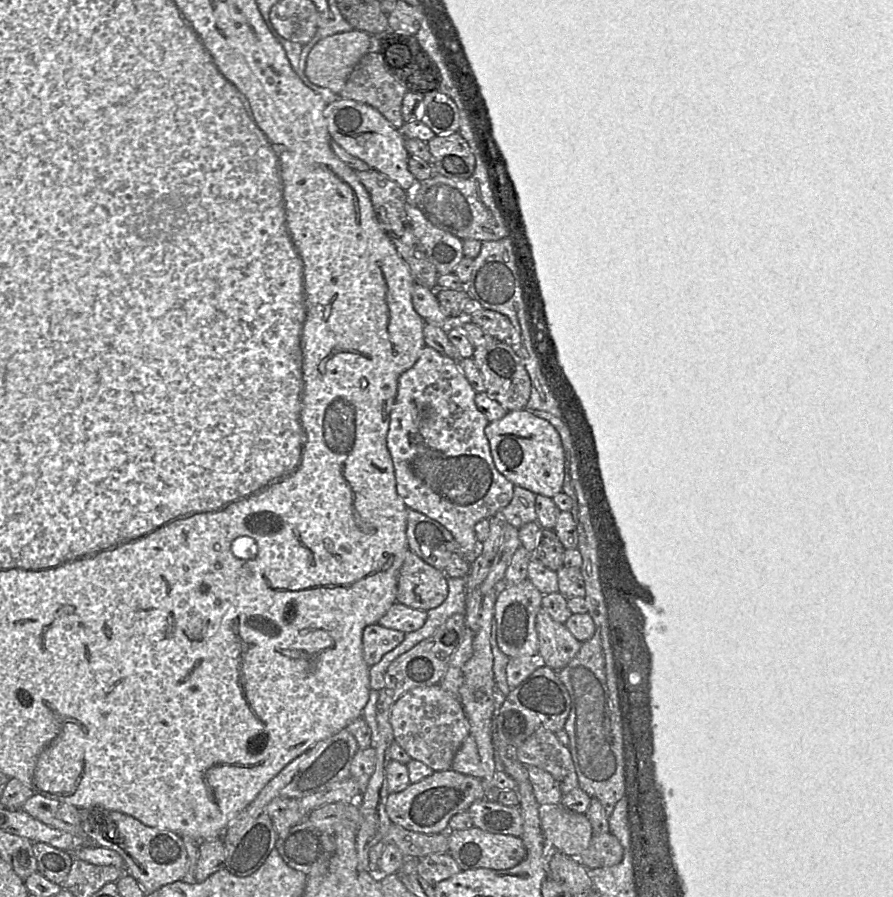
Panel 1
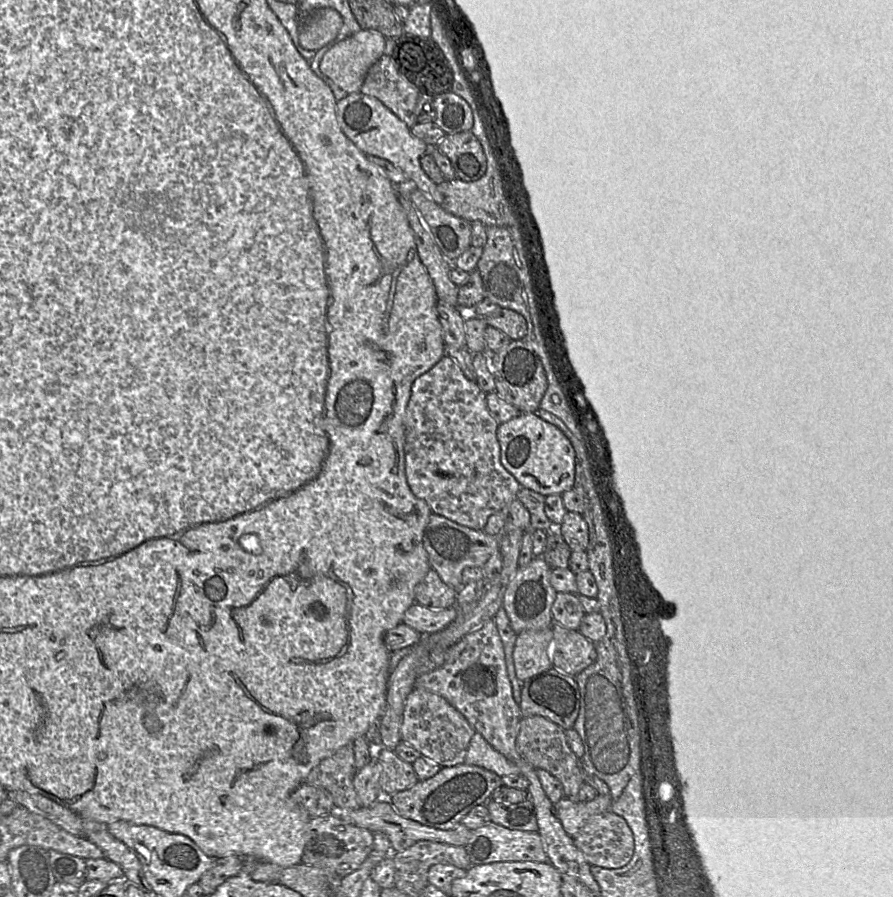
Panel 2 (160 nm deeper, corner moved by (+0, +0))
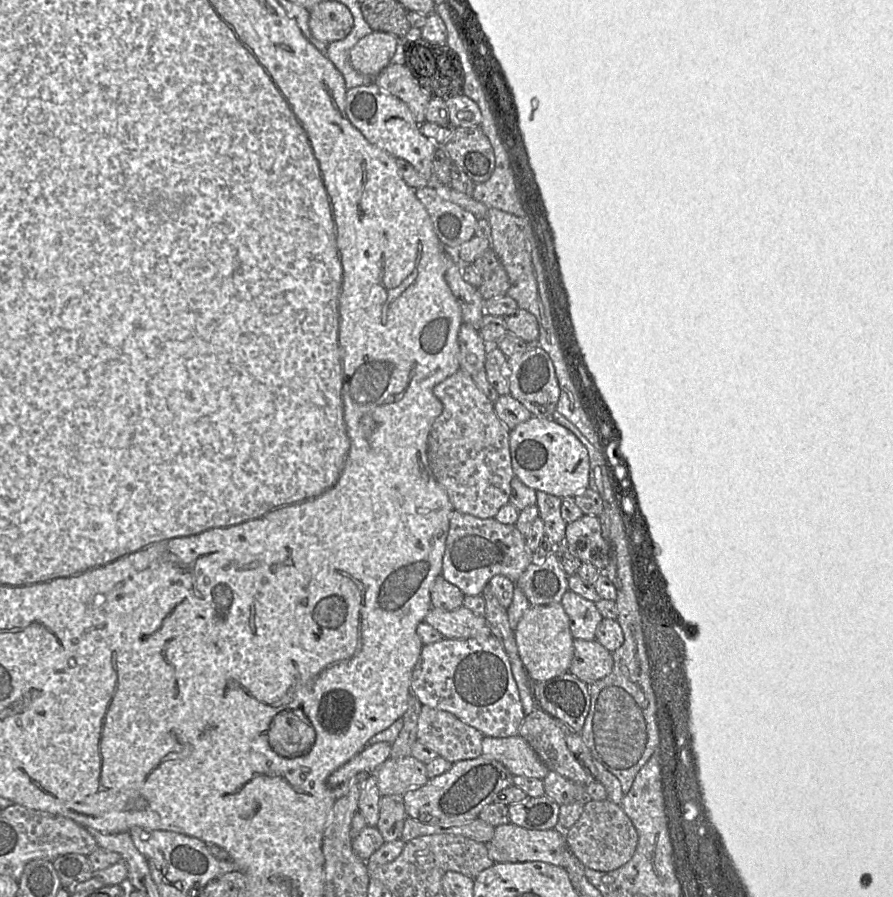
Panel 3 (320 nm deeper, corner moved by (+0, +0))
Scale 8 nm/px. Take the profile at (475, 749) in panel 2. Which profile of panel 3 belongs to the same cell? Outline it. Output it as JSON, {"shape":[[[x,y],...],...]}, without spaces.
{"shape":[[[519,734],[504,738],[484,736],[482,754],[502,763],[514,776],[544,779],[550,771]]]}

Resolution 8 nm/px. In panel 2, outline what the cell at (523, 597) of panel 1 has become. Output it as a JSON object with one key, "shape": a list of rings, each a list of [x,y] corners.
{"shape":[[[535,557],[527,566],[518,567],[509,581],[504,591],[502,608],[517,634],[526,630],[542,630],[553,625],[551,608],[557,592],[550,583],[551,571],[552,568],[542,557]]]}

